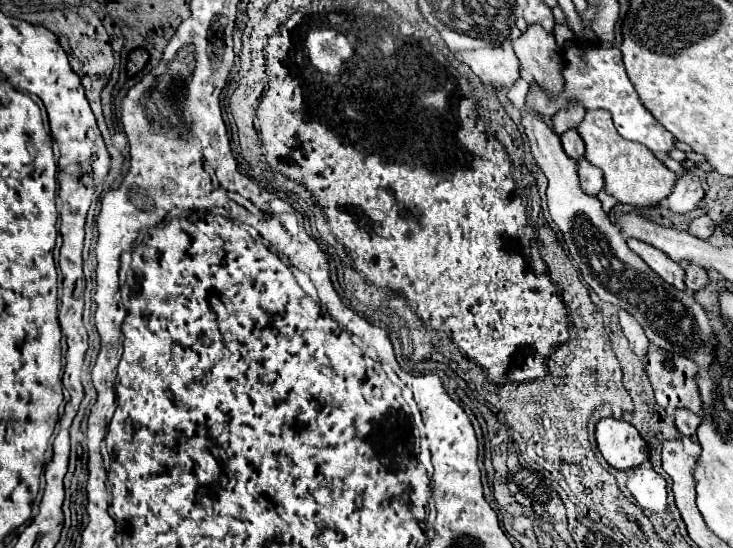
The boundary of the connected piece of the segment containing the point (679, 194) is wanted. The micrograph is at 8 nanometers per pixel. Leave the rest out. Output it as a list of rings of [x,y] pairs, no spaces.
[[[686,171],[682,177],[678,177],[670,197],[668,197],[668,207],[674,213],[688,213],[696,207],[700,207],[700,201],[704,197],[704,189],[700,185],[700,179]]]

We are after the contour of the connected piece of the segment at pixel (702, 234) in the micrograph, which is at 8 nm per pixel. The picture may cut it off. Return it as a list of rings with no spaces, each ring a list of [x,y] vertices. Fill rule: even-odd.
[[[702,215],[702,217],[698,217],[698,219],[694,219],[694,221],[690,223],[688,233],[696,235],[696,237],[700,237],[700,239],[708,239],[708,237],[714,233],[714,223],[712,223],[712,219],[710,219],[708,215]]]

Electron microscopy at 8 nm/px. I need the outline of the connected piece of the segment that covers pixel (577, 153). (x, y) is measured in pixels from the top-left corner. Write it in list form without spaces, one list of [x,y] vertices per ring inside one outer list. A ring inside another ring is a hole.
[[[576,129],[566,131],[560,139],[562,139],[562,147],[564,147],[566,155],[570,155],[574,161],[584,159],[584,141],[580,139],[580,135],[578,135]]]

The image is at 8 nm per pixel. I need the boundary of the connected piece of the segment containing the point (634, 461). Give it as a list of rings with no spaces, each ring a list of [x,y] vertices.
[[[614,417],[602,419],[596,425],[596,441],[602,457],[614,469],[632,469],[648,461],[648,445],[638,429]]]

